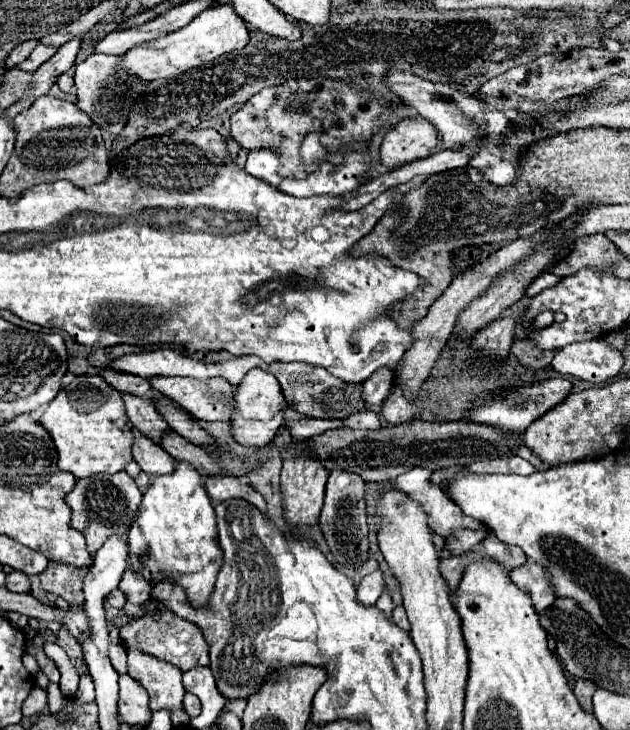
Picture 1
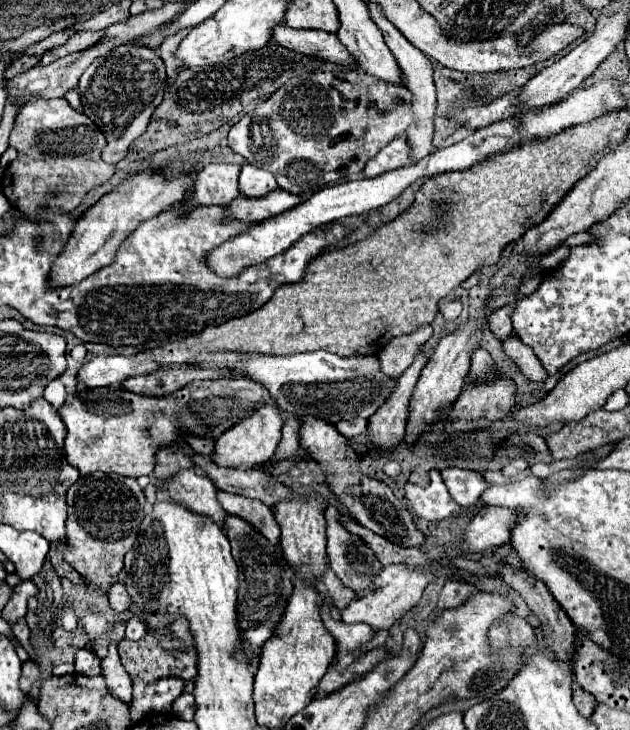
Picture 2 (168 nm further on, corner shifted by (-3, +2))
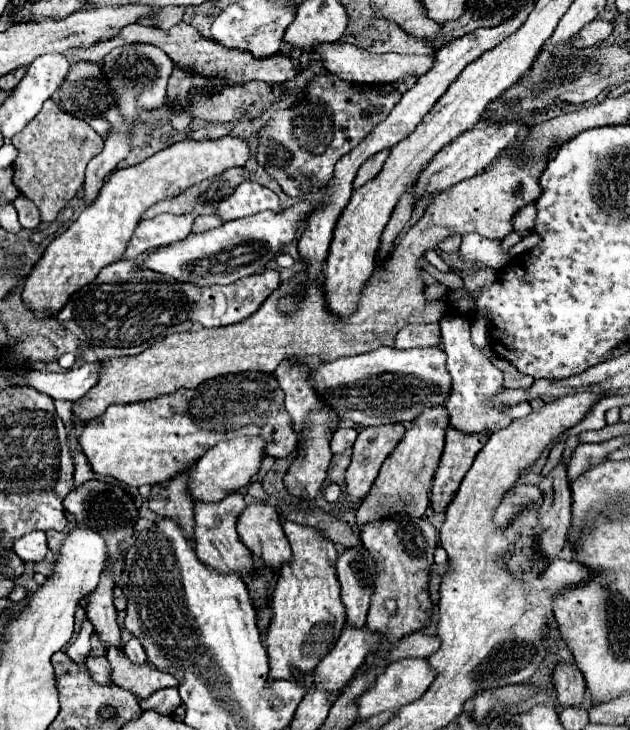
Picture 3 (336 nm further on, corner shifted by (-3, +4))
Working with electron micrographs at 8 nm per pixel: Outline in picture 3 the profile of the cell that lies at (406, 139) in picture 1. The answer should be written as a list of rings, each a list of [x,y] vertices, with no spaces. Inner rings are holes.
[[[383,150],[383,152],[377,152],[375,156],[371,156],[369,160],[365,160],[365,164],[359,168],[359,172],[357,172],[357,176],[355,176],[353,188],[359,188],[359,186],[363,186],[365,182],[373,180],[373,178],[381,172],[381,168],[383,168],[383,164],[385,164],[387,158],[389,158],[389,150]]]

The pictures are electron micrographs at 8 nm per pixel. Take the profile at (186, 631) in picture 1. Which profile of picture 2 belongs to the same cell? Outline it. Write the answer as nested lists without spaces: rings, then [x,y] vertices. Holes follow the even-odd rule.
[[[177,618],[177,622],[173,622],[171,626],[171,632],[181,638],[189,650],[187,652],[165,652],[157,646],[157,640],[153,638],[153,632],[147,632],[147,636],[139,642],[129,642],[129,640],[121,640],[119,642],[119,658],[121,658],[121,664],[123,668],[127,670],[127,674],[135,680],[141,680],[141,682],[155,682],[155,680],[161,680],[161,678],[181,678],[183,682],[191,682],[197,674],[197,660],[195,660],[195,648],[193,648],[193,636],[187,628],[187,622],[185,618]]]

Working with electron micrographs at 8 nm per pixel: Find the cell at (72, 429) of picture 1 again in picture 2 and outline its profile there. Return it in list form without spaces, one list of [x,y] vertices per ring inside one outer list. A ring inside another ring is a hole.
[[[221,378],[221,380],[197,380],[189,386],[173,392],[171,396],[151,398],[141,396],[133,392],[125,392],[121,388],[97,388],[97,390],[83,390],[81,394],[67,396],[67,402],[59,408],[59,414],[67,426],[67,438],[65,438],[65,452],[67,460],[81,472],[115,472],[119,476],[127,478],[139,478],[149,476],[155,468],[155,454],[161,448],[169,448],[173,444],[179,444],[185,440],[185,434],[199,436],[199,438],[211,438],[217,440],[223,432],[227,432],[231,426],[235,426],[243,416],[253,414],[259,406],[273,404],[271,394],[261,386],[259,382],[251,378]]]

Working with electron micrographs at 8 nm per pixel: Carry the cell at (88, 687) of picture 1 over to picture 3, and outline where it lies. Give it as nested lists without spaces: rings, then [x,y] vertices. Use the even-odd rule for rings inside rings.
[[[87,620],[87,622],[81,626],[81,632],[79,632],[77,640],[65,650],[65,654],[67,654],[75,664],[79,664],[79,666],[85,666],[85,660],[87,660],[89,654],[91,654],[91,642],[89,642],[91,634],[93,634],[93,624]]]

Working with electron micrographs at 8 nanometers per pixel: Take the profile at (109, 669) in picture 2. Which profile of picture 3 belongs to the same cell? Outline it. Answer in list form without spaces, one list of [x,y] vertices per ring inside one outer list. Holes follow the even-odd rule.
[[[89,656],[85,664],[87,664],[93,680],[97,680],[99,684],[109,684],[109,686],[113,686],[113,680],[111,680],[111,676],[109,676],[109,672],[111,672],[109,660],[107,660],[105,656]]]

